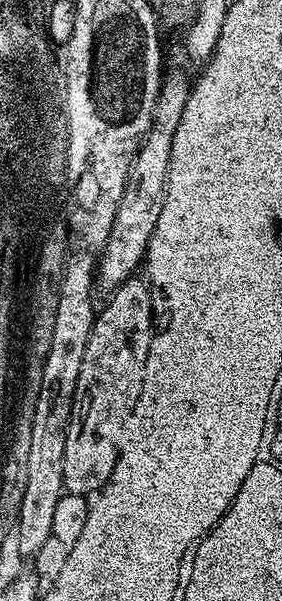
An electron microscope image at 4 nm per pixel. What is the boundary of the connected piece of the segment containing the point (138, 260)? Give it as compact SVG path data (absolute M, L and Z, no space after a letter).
M172 73L169 77L167 74L160 82L156 110L152 112L152 126L146 131L144 140L140 142L140 150L132 160L122 199L118 203L118 209L114 211L114 221L106 239L106 247L101 251L100 262L96 265L95 288L99 292L101 289L104 295L111 295L119 285L131 279L141 268L148 252L154 227L158 227L158 215L162 215L164 189L168 185L166 177L170 167L170 147L174 147L174 131L178 131L182 111L186 111L189 88L190 81L182 73Z

